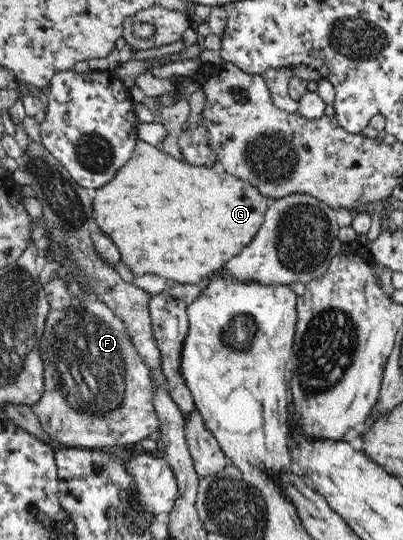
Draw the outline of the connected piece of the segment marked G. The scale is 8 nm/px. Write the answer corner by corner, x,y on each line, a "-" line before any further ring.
138,139
132,156
126,161
126,164
118,170
116,176
114,176
105,187
99,188
98,192
96,192
94,218
96,218
98,228
100,228
102,232
106,232
106,234
114,240
114,244
118,244
120,254
122,254
122,260
124,260
124,264
126,264
132,272
157,274
165,279
170,278
170,280
175,280
176,283
198,284
204,276
208,276
210,272
222,268
222,264
228,262
230,257
236,256
243,248
246,248
251,243
251,240
254,240
256,233
264,224
267,205
269,205
269,201
266,200
266,197
264,197
256,187
250,185
248,181
242,181
218,166
196,166
186,161
182,162
162,151
160,146
154,146

